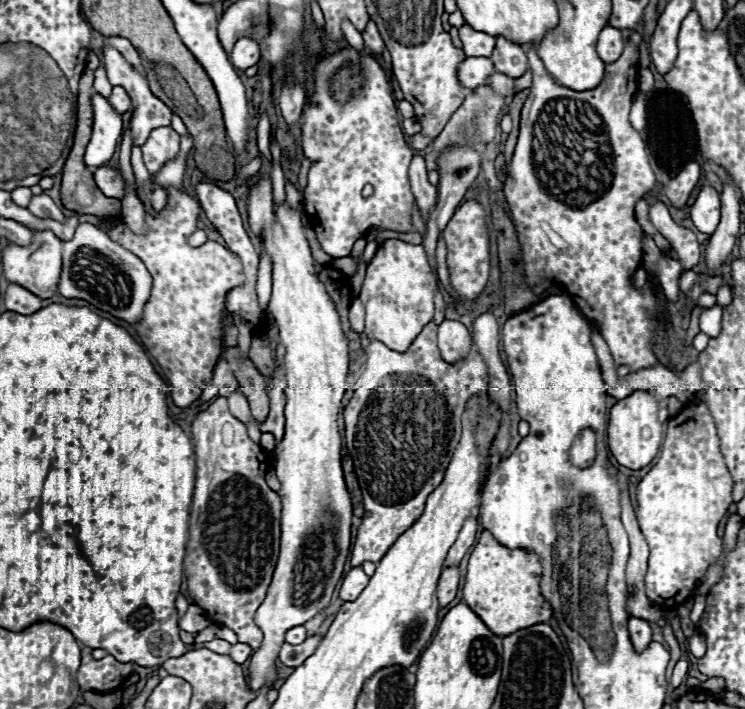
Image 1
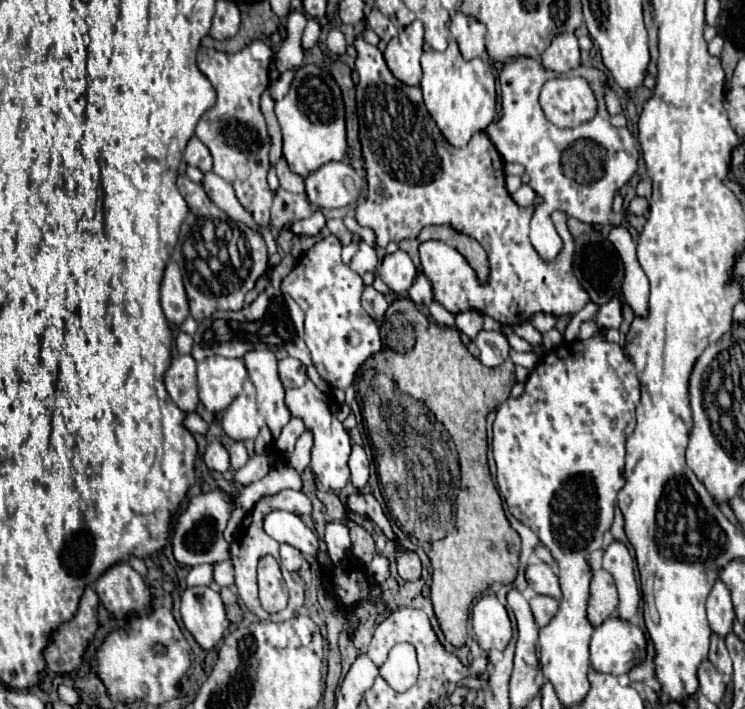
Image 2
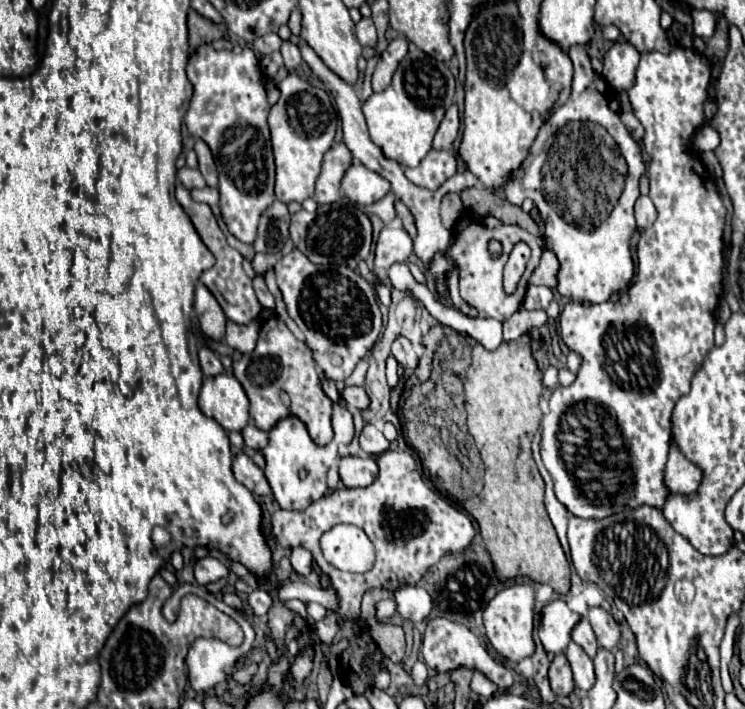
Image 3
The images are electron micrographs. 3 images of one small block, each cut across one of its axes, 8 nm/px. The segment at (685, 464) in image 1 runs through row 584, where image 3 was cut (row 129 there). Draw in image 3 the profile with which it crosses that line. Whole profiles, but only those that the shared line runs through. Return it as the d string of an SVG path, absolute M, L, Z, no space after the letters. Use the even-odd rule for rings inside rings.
M674 48L670 54L660 54L660 52L648 52L642 54L640 58L640 66L636 72L636 84L628 90L630 96L630 104L634 108L636 118L642 122L642 126L646 128L646 136L642 138L644 142L644 150L650 154L652 162L648 166L648 178L650 178L650 198L658 210L658 218L652 224L652 228L644 230L638 242L638 272L634 278L634 284L622 292L618 302L604 302L604 304L588 304L588 302L568 302L562 312L560 312L560 338L564 340L564 344L578 352L582 356L582 366L576 374L576 382L568 388L558 386L552 396L550 396L550 414L546 414L542 418L542 460L544 466L548 468L548 472L554 478L554 488L556 488L556 496L558 500L574 514L580 518L604 518L610 516L614 512L620 512L622 508L636 508L640 504L648 504L648 506L662 506L668 498L668 488L664 486L664 466L668 460L668 434L670 434L670 416L672 416L672 408L676 404L676 400L684 394L688 394L690 388L690 380L696 374L696 370L700 368L704 356L714 348L714 310L718 304L718 294L722 292L722 270L724 270L724 224L726 224L726 208L718 194L715 181L711 177L704 177L706 174L704 166L700 160L696 160L696 156L688 150L688 142L692 138L692 134L698 130L698 126L702 126L704 122L704 100L706 100L706 88L710 82L710 62L694 52L694 50L682 50L682 48ZM612 324L616 324L616 328L624 328L624 324L648 324L648 332L652 332L652 344L656 344L656 368L660 368L660 376L656 376L656 380L660 380L660 384L656 384L656 388L644 388L644 392L624 392L624 384L616 384L612 380L612 376L608 376L606 368L604 368L604 346L600 344L600 340L604 340L604 332L608 332L608 328L612 328Z

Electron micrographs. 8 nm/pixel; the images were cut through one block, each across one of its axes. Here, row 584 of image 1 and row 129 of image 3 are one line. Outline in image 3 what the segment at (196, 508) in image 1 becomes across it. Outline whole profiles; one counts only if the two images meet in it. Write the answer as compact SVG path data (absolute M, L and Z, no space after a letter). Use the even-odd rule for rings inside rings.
M204 44L190 56L188 80L194 92L184 122L188 132L202 138L214 154L220 174L222 218L238 240L254 244L258 220L274 202L274 158L266 122L270 104L262 86L260 60L252 48L234 54Z

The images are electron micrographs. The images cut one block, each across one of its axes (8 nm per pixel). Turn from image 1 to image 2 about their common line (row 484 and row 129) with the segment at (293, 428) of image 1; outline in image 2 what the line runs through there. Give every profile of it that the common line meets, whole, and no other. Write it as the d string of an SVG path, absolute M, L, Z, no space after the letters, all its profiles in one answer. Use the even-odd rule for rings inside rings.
M304 64L294 68L290 92L276 102L276 118L284 136L284 158L298 176L308 176L332 160L346 160L346 122L340 88L326 68Z

